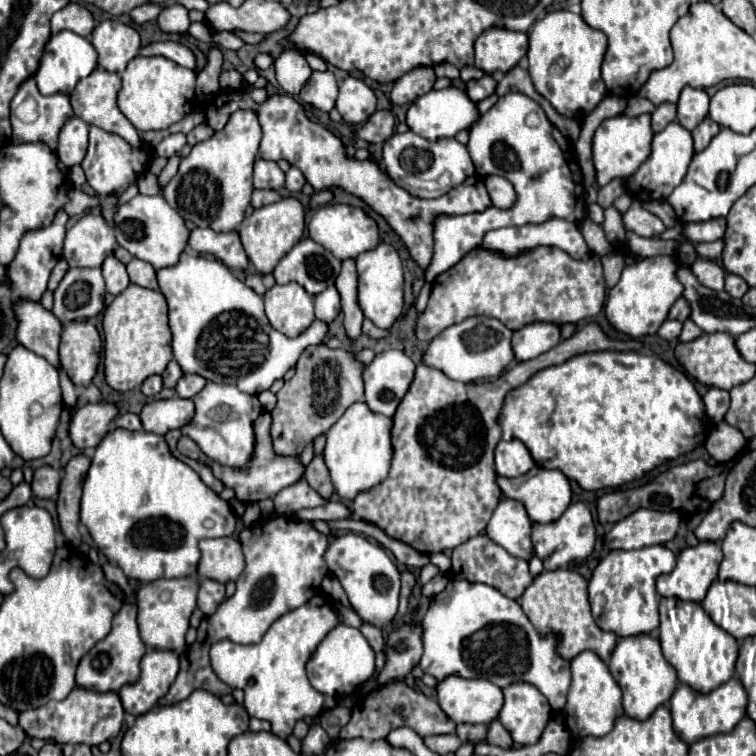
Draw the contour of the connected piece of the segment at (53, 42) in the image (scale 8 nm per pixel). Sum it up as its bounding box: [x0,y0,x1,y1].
[35,30,97,94]

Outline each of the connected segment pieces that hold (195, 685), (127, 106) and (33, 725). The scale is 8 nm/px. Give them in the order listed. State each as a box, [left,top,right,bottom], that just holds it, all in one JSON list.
[[159,518,329,706],[117,56,195,132],[19,688,123,746]]

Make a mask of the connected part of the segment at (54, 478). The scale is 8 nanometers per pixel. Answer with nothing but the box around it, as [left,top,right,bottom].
[31,466,59,498]

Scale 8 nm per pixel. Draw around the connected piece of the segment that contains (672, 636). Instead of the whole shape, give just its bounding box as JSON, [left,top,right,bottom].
[659,598,739,692]

